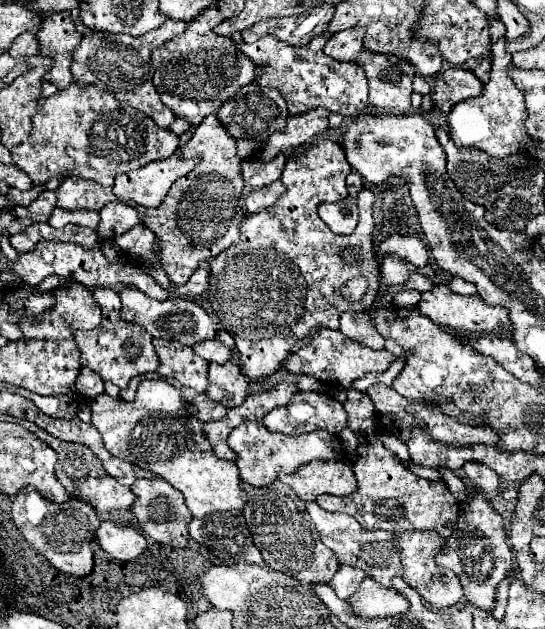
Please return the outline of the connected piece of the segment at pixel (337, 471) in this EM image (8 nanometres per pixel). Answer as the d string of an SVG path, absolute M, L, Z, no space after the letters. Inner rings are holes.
M348 457L346 461L312 461L296 475L282 475L280 479L288 483L302 501L314 501L322 493L346 497L358 487L352 471L352 461Z

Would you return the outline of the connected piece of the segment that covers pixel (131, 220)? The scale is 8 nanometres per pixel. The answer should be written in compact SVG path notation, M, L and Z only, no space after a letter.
M115 201L100 210L100 223L96 233L100 239L114 239L124 231L130 231L136 223L140 223L138 211L129 205Z

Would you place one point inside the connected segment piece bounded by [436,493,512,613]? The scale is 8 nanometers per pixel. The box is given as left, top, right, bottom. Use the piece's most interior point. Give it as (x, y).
(477, 552)

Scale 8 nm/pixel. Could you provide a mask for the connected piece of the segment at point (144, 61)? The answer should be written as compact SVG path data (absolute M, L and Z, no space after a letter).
M168 19L158 29L152 29L140 37L132 37L124 33L104 33L104 31L86 35L78 43L78 47L72 51L72 65L70 65L72 81L80 85L94 85L94 87L100 87L102 91L110 91L118 101L126 101L130 107L138 107L138 111L144 111L148 117L152 117L158 127L168 129L168 125L172 125L176 117L160 101L160 95L152 85L154 67L152 67L150 55L154 47L166 43L176 35L182 35L184 29L186 29L186 23Z

